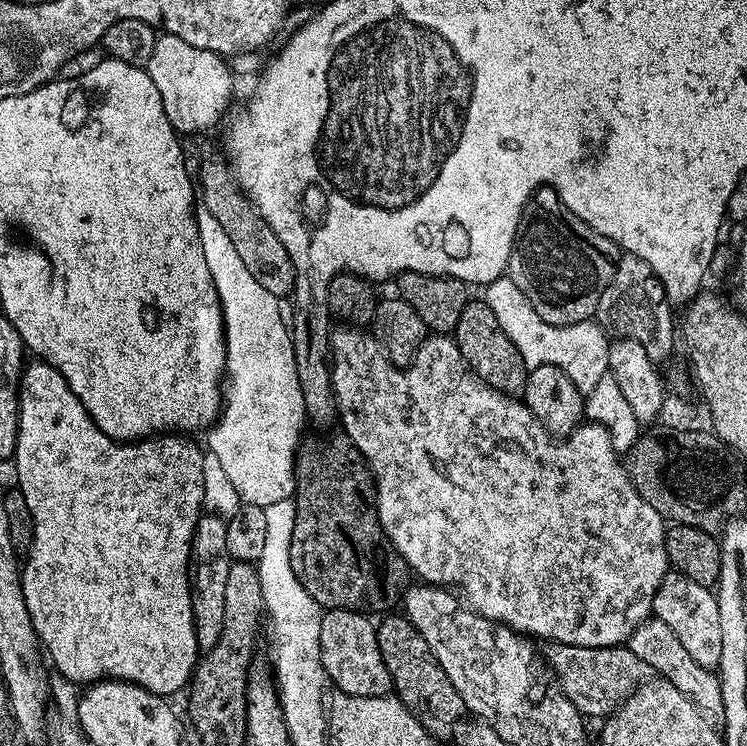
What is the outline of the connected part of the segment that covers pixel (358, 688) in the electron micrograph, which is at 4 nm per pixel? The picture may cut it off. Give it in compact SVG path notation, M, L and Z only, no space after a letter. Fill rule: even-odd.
M325 611L320 618L320 657L332 683L351 696L386 696L393 691L390 670L378 650L376 624L363 612Z

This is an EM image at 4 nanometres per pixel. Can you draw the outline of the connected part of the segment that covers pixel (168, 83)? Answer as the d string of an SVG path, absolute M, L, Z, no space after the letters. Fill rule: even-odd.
M163 33L157 37L146 71L157 87L163 109L177 133L186 135L204 130L214 125L220 115L225 115L224 110L232 96L234 74L219 53L194 47L177 35Z

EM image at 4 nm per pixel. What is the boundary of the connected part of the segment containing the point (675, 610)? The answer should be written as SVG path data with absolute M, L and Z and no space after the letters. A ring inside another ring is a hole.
M672 570L665 576L662 586L654 594L652 616L666 622L674 634L678 634L678 642L686 646L698 666L719 669L722 658L722 621L718 614L718 602L715 591L706 585L699 585L684 573Z

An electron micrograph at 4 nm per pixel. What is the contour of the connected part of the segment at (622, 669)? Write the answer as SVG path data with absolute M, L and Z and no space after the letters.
M548 642L543 647L543 659L554 673L559 689L584 718L611 716L640 685L647 684L654 676L652 668L627 646L587 648Z

